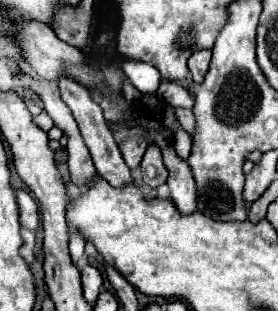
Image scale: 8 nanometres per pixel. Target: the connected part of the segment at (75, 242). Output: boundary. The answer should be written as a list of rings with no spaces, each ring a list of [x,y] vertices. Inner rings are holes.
[[[74,232],[70,236],[70,256],[74,258],[74,262],[78,262],[78,258],[84,254],[84,240],[82,240],[82,234],[80,232]]]

